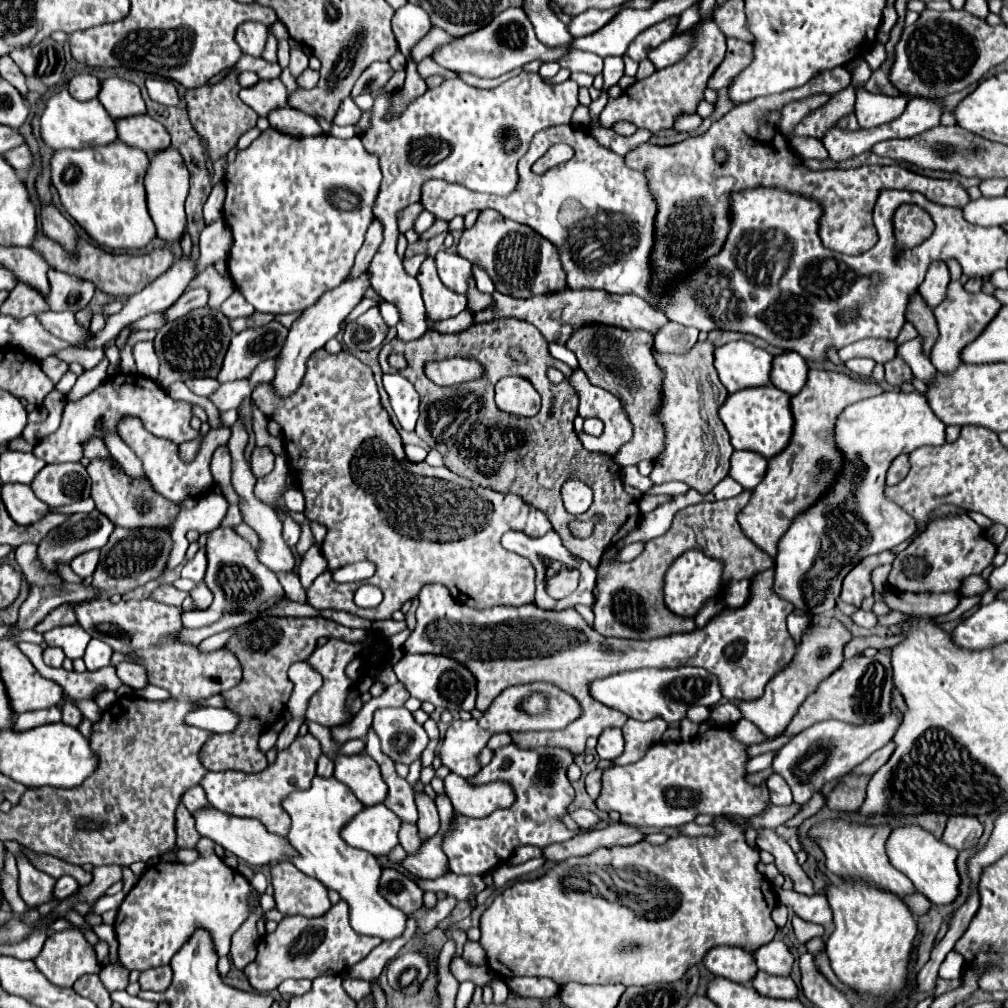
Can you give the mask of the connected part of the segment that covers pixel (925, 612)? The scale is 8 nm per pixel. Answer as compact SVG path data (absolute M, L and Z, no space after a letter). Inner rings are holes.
M886 592L886 604L892 610L902 610L908 614L918 614L918 616L938 616L938 614L948 614L958 606L960 598L956 592L946 592L946 594L910 594L910 592Z

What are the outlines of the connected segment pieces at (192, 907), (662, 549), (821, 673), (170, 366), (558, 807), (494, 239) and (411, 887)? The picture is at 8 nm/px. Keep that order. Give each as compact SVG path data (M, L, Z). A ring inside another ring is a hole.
M206 850L192 864L158 862L150 866L120 904L114 922L122 964L138 972L170 964L172 956L196 928L206 928L212 934L218 956L226 956L232 934L254 912L254 904L250 904L250 896L254 894L258 902L260 892L238 870L226 866L212 850ZM222 890L228 890L230 898L228 894L224 896Z
M744 490L740 496L724 502L702 502L680 510L674 516L672 528L658 538L646 542L644 552L628 564L622 564L620 574L600 574L596 584L594 604L594 628L602 636L628 638L628 640L654 640L676 632L692 632L696 628L692 616L674 616L664 604L664 574L672 562L686 550L702 550L706 556L724 564L724 588L738 582L750 580L754 574L770 568L774 560L756 548L740 530L737 516L740 508L750 502L752 491Z
M826 614L814 616L814 626L810 628L810 634L804 636L802 644L798 646L794 662L788 664L788 668L784 668L784 672L780 676L774 676L768 682L764 696L760 696L758 700L738 704L742 716L748 718L750 722L754 722L766 738L780 736L784 732L784 728L788 726L788 722L792 720L792 716L796 714L802 700L810 692L814 692L814 688L818 686L818 680L826 678L832 670L836 670L842 664L842 660L844 660L842 648L850 638L852 638L852 634L834 616L826 616Z
M204 306L160 328L154 338L154 348L160 358L160 376L156 382L162 388L168 388L178 380L186 382L190 378L216 378L220 374L224 352L228 350L232 338L228 324L230 320L220 310Z
M516 742L494 750L494 758L488 766L480 768L476 776L468 778L468 784L480 786L494 780L504 780L514 790L514 804L504 810L496 810L486 818L468 818L458 812L452 814L448 830L442 836L442 850L450 860L454 874L488 874L498 864L508 862L512 852L520 846L550 846L574 836L562 818L574 800L574 788L566 776L568 766L574 764L572 752L558 746L520 748ZM510 758L512 766L502 768L502 760Z
M482 210L476 224L462 232L458 254L486 270L496 290L512 298L532 298L566 288L566 274L562 270L556 246L532 228L508 220L496 210Z
M384 868L380 880L380 894L406 914L414 914L422 908L424 892L396 868Z

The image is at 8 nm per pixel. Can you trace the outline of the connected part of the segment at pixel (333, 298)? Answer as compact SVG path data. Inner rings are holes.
M366 270L356 278L344 280L344 284L340 284L332 292L328 292L328 296L324 296L324 300L320 300L320 304L314 304L312 308L304 310L300 314L300 318L294 320L294 324L290 328L290 334L286 338L286 344L284 344L284 348L280 352L280 360L276 364L276 378L272 380L274 388L276 388L276 392L280 396L288 396L292 390L296 390L300 386L300 380L302 380L302 376L306 372L308 356L314 350L322 348L330 338L334 338L340 332L338 326L360 304L360 300L364 298L364 292L368 288L370 288L370 276L368 276L368 270Z

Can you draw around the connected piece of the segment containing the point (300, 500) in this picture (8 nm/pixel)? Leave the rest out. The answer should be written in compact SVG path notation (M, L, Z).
M296 488L288 490L288 510L292 510L292 512L304 510L304 496L300 496L300 490L296 490Z

